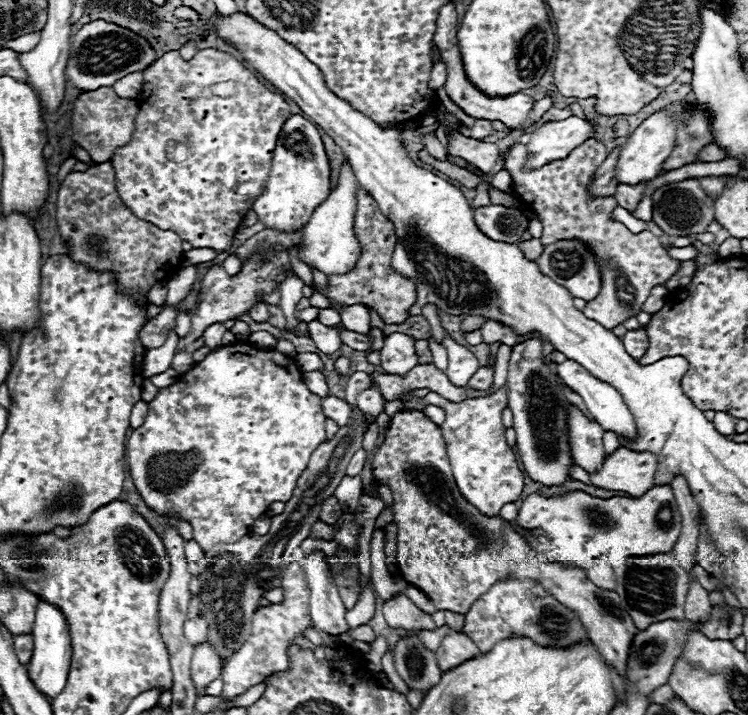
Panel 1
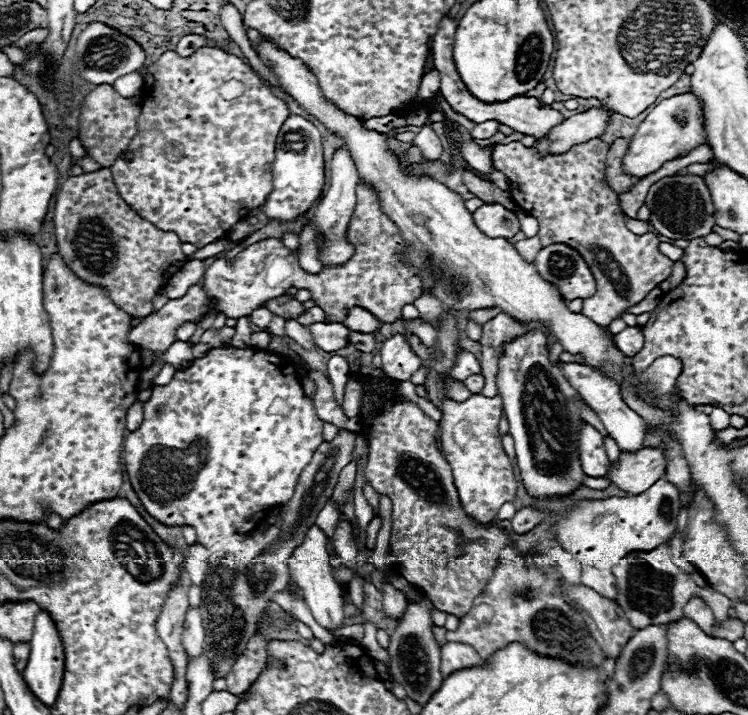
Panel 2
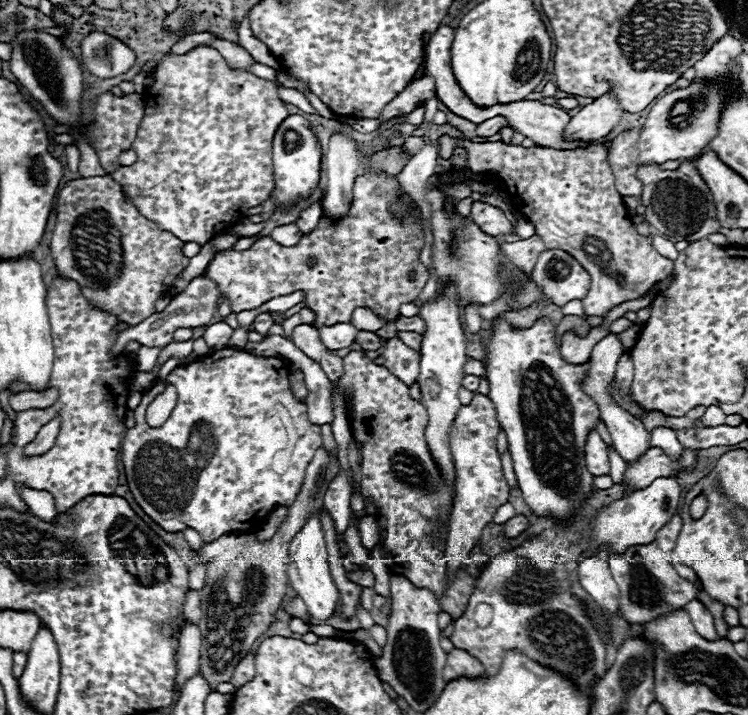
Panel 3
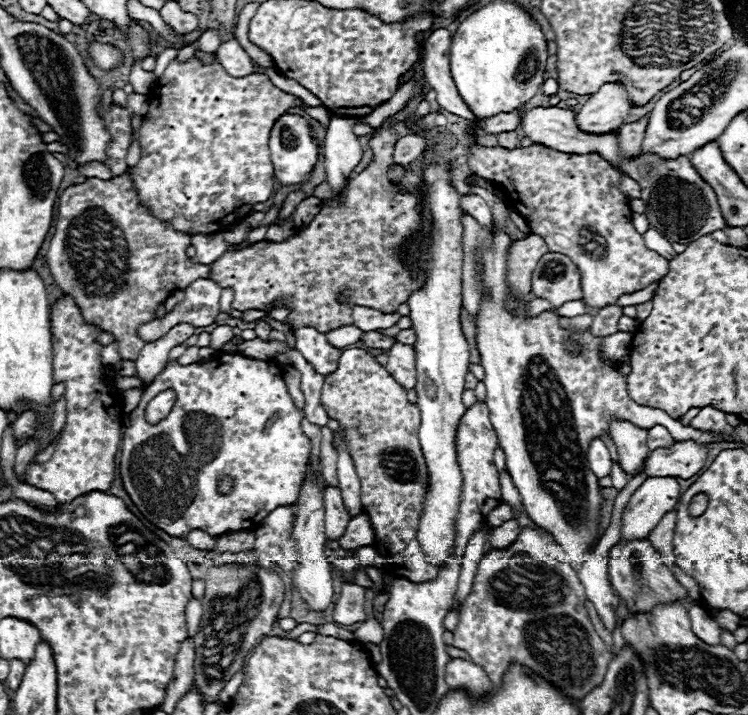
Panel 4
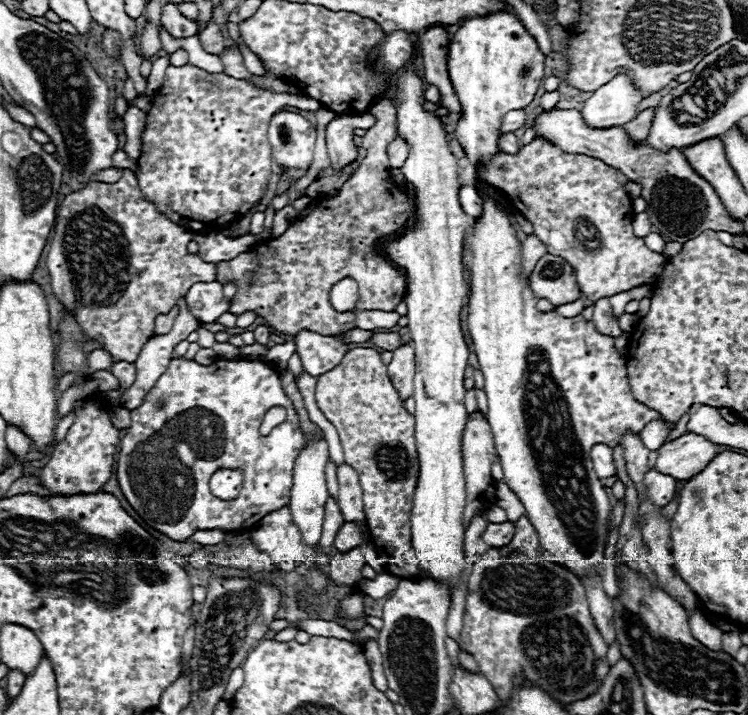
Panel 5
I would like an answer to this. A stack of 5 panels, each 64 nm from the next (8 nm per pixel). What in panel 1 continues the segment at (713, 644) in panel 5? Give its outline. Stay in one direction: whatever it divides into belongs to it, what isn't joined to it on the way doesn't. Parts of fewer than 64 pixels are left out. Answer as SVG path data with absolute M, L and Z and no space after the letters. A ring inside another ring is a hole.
M690 580L690 590L686 596L686 604L684 604L684 618L704 624L704 620L708 620L710 612L712 612L712 608L710 608L706 590L696 580Z

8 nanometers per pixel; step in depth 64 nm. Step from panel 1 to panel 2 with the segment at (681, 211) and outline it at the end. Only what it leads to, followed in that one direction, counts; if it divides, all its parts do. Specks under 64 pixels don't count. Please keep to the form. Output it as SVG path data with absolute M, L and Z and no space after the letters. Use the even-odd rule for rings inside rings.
M696 174L664 176L662 180L658 180L650 186L644 204L650 210L650 224L654 226L654 230L670 240L704 238L716 226L710 190L704 184L704 178L696 176Z

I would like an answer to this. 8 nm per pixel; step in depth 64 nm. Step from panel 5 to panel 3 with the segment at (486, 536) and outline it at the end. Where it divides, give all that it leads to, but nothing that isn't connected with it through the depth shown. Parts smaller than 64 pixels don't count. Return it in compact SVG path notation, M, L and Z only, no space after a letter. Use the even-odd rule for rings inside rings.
M514 516L504 524L504 538L516 538L520 536L528 526L528 520L524 516Z

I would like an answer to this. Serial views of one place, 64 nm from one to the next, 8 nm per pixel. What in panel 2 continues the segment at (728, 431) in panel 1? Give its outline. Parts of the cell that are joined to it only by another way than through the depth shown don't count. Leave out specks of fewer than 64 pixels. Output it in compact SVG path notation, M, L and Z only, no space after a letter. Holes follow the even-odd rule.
M712 408L712 414L708 414L708 418L710 418L710 424L712 424L712 428L714 430L720 430L720 428L726 428L730 422L730 414L728 412L724 412L722 408Z

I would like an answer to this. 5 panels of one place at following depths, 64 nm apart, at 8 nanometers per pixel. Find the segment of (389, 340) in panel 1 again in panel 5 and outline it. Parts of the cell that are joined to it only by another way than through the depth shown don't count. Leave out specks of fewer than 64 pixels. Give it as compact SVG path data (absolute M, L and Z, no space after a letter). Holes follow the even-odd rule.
M404 344L394 350L394 358L388 364L388 378L396 388L400 400L408 400L412 396L412 380L414 380L414 348Z

